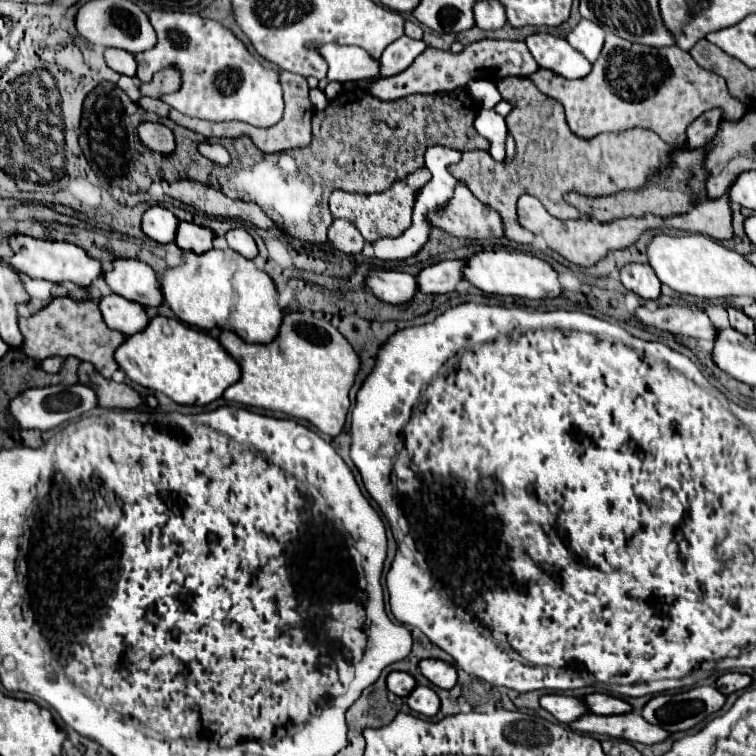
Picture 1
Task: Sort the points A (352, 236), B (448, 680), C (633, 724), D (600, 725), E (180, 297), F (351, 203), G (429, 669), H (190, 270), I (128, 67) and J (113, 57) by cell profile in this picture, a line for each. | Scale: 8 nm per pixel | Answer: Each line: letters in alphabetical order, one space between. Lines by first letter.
A
B G
C D
E H
F
I J

